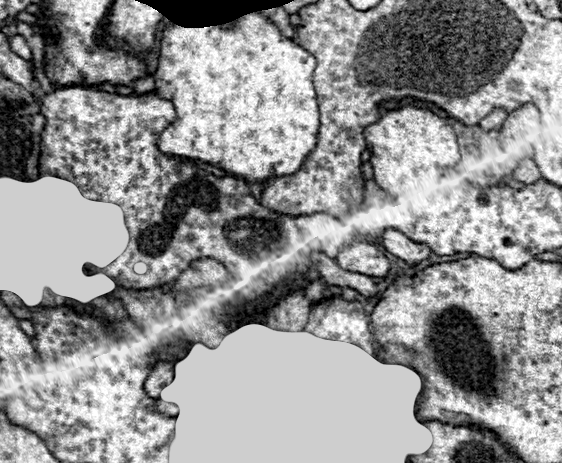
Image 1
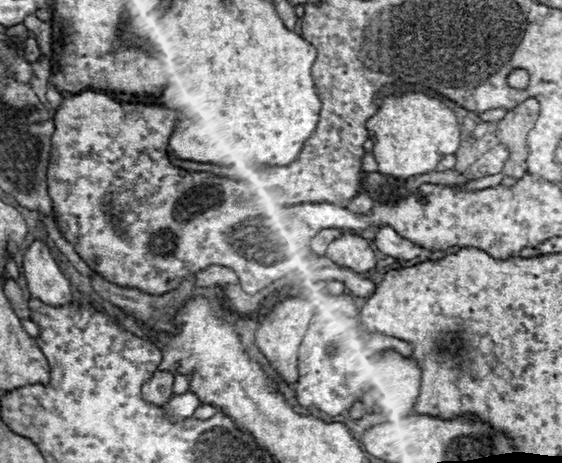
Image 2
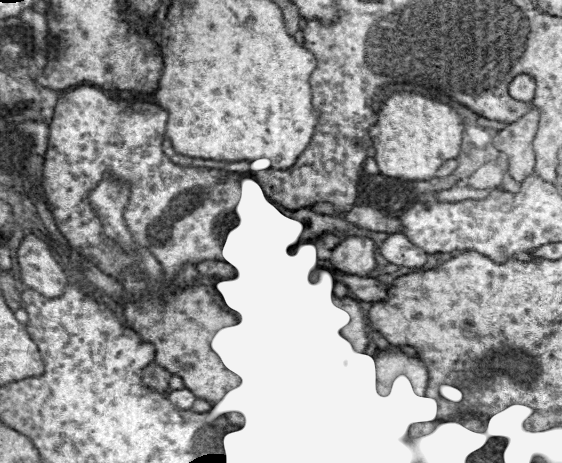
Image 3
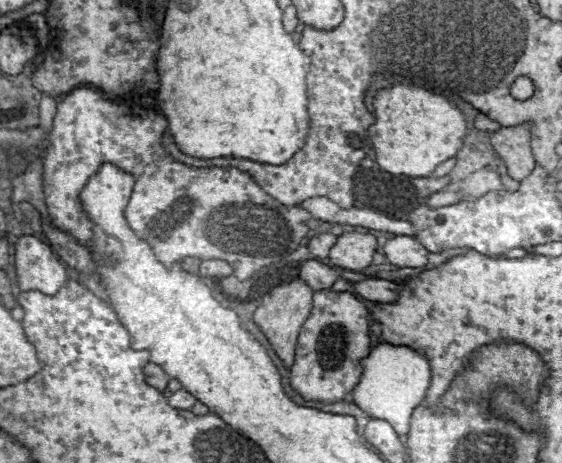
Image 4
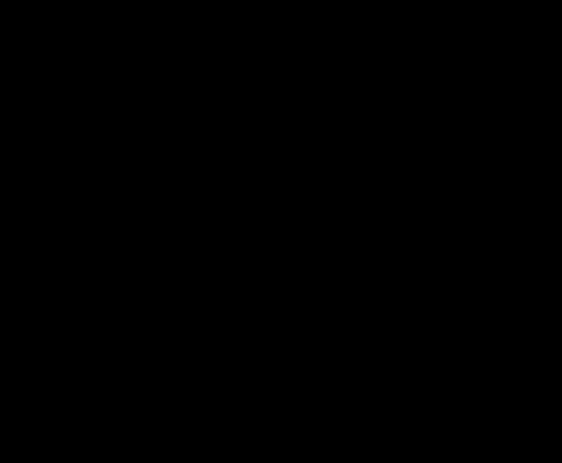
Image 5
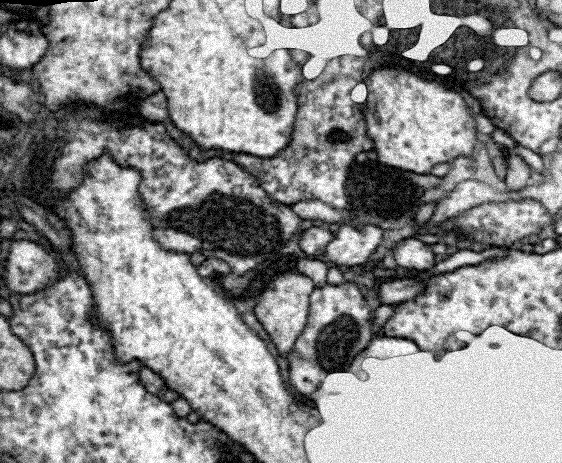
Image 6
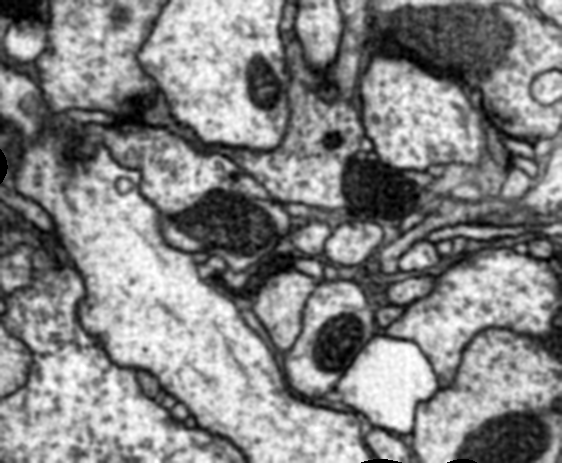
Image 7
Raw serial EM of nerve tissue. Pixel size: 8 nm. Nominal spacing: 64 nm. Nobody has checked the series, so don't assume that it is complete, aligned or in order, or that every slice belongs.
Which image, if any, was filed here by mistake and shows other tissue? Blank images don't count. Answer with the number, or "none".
none

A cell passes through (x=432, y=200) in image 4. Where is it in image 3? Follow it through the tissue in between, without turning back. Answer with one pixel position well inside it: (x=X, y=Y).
(x=455, y=194)

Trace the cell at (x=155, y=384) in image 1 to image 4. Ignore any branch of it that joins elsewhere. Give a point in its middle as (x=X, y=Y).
(x=156, y=377)

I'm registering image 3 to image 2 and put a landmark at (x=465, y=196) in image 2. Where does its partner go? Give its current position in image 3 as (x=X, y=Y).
(x=468, y=203)

